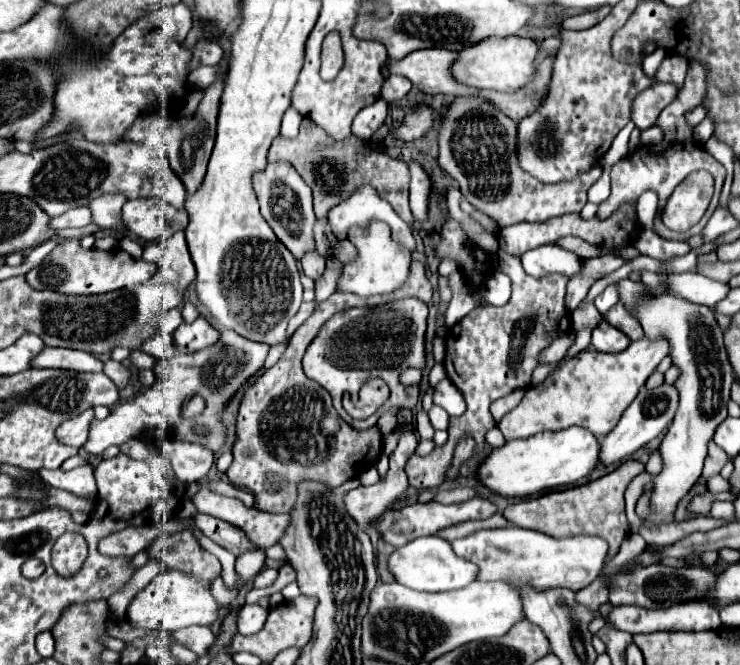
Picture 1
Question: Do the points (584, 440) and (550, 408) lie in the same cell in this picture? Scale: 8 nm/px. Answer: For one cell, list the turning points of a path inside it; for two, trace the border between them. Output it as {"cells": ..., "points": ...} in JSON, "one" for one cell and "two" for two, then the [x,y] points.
{"cells":"two","points":[[507,442],[528,439],[528,437],[533,437],[538,433],[561,431],[574,425],[589,429],[600,439]]}

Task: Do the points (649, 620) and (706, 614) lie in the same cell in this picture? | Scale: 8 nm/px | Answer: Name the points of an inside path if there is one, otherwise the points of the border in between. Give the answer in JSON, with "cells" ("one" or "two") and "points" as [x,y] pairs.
{"cells":"one","points":[[699,613]]}

